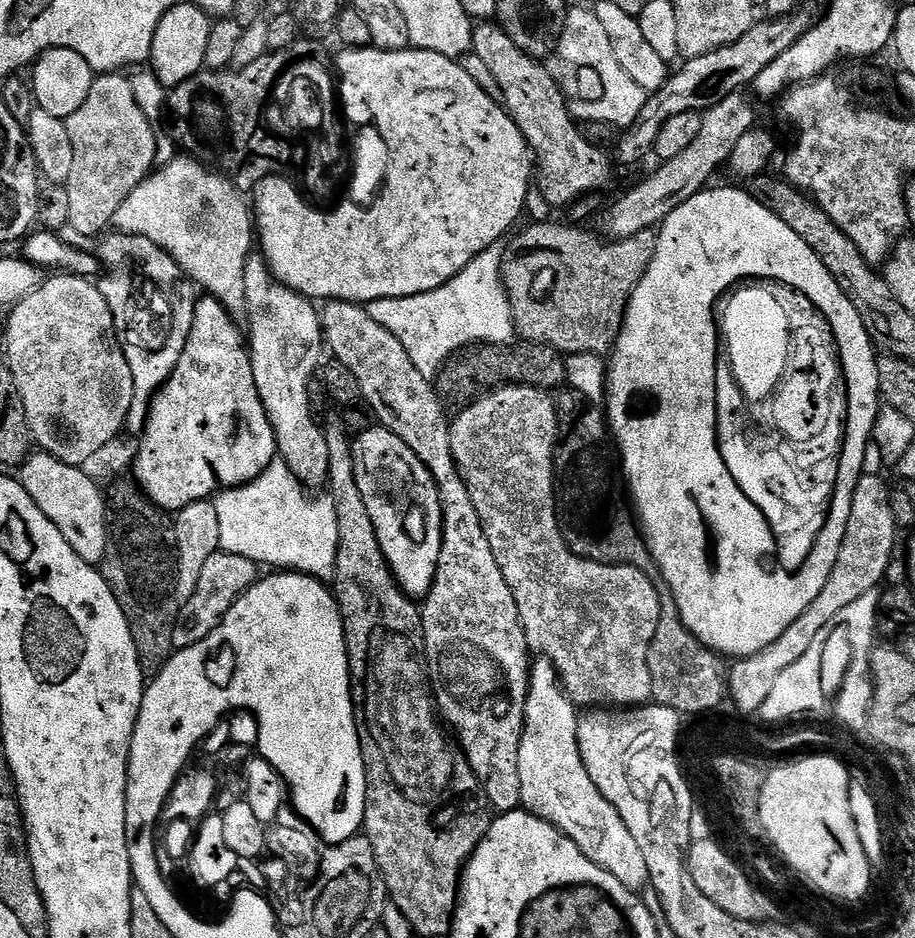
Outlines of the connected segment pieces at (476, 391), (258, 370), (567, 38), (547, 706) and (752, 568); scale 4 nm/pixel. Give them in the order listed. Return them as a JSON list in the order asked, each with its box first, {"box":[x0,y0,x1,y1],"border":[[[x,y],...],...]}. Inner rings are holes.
[{"box":[434,344,565,409],"border":[[[473,344],[461,348],[444,363],[440,375],[434,381],[434,387],[445,405],[456,404],[457,409],[467,408],[488,392],[506,384],[525,384],[531,388],[545,390],[559,389],[565,383],[564,361],[565,357],[561,353],[545,344]]]},{"box":[246,254,330,490],"border":[[[252,254],[246,262],[246,344],[250,349],[254,382],[258,386],[258,398],[262,398],[262,406],[270,418],[270,426],[274,430],[276,451],[279,459],[293,471],[303,487],[308,490],[320,490],[328,483],[330,470],[330,453],[326,450],[326,438],[323,427],[310,410],[312,396],[308,387],[321,367],[320,355],[326,352],[324,343],[324,327],[320,324],[320,312],[313,301],[308,300],[290,290],[282,282],[274,278],[263,255]]]},{"box":[558,7,649,130],"border":[[[569,7],[558,56],[561,56],[566,63],[572,64],[573,69],[595,70],[602,78],[602,86],[606,86],[606,94],[598,103],[588,103],[579,98],[569,103],[574,120],[582,124],[586,122],[617,124],[617,129],[623,130],[632,125],[634,118],[638,118],[638,114],[642,114],[642,106],[646,106],[649,93],[644,92],[642,86],[638,86],[638,82],[634,82],[634,78],[626,74],[626,70],[622,70],[618,57],[614,54],[614,46],[610,46],[610,37],[606,34],[602,22],[598,22],[595,11],[591,7]]]},{"box":[518,658,649,893],"border":[[[543,658],[537,661],[530,668],[524,734],[518,748],[518,782],[522,782],[520,803],[523,811],[533,812],[550,822],[563,836],[569,836],[590,862],[614,874],[614,878],[631,892],[643,893],[649,882],[642,849],[634,842],[630,830],[626,830],[622,814],[606,802],[590,774],[586,774],[578,750],[577,705],[564,691],[556,667]]]},{"box":[606,186,882,658],"border":[[[712,186],[694,194],[694,198],[690,198],[690,202],[682,202],[682,206],[678,206],[678,210],[674,210],[674,214],[670,214],[670,218],[666,218],[664,223],[659,225],[656,253],[642,282],[638,282],[634,294],[628,300],[628,308],[624,312],[624,324],[620,327],[616,344],[612,347],[610,359],[607,361],[606,419],[612,439],[618,449],[619,459],[622,461],[622,472],[626,477],[626,488],[630,493],[631,503],[632,500],[636,503],[637,513],[635,512],[635,515],[638,517],[638,527],[644,541],[648,544],[648,549],[652,551],[652,557],[656,560],[659,575],[664,575],[664,580],[668,583],[669,590],[672,591],[673,601],[671,600],[671,603],[680,613],[681,622],[713,652],[719,652],[725,658],[743,658],[758,654],[774,642],[778,642],[778,638],[782,638],[782,634],[786,634],[786,630],[790,630],[790,626],[794,626],[794,622],[798,622],[798,618],[802,618],[802,614],[812,605],[814,598],[818,598],[818,594],[822,594],[822,588],[826,586],[838,563],[842,542],[846,538],[854,490],[865,471],[864,459],[868,456],[868,448],[870,450],[872,431],[876,416],[882,407],[882,397],[878,386],[877,349],[873,345],[858,310],[854,310],[850,298],[846,298],[846,294],[842,294],[838,282],[830,274],[830,270],[826,270],[826,266],[822,266],[818,254],[814,254],[814,250],[810,250],[810,246],[806,246],[806,242],[802,242],[802,238],[798,238],[798,234],[794,234],[794,230],[790,230],[790,226],[786,226],[786,222],[782,222],[782,218],[778,218],[765,204],[758,203],[743,187],[716,187]],[[738,278],[742,278],[748,286],[758,286],[758,288],[764,288],[771,292],[777,291],[776,280],[788,288],[793,288],[796,292],[801,292],[817,308],[813,309],[822,317],[823,323],[830,326],[832,336],[836,340],[836,350],[828,350],[828,346],[824,344],[824,346],[820,346],[818,352],[814,352],[814,358],[810,358],[812,356],[810,346],[790,342],[788,354],[788,368],[796,368],[796,384],[792,384],[792,390],[790,390],[793,396],[790,400],[790,412],[792,414],[806,412],[806,420],[816,422],[816,424],[806,426],[806,428],[814,428],[808,432],[808,436],[810,436],[808,440],[812,446],[798,446],[788,440],[772,440],[771,426],[766,422],[766,418],[772,415],[774,396],[752,398],[744,390],[742,380],[738,378],[738,372],[736,372],[732,346],[728,346],[726,340],[716,342],[716,332],[710,330],[708,304],[714,306],[715,300],[722,298],[732,288],[732,280],[738,280]],[[840,364],[848,364],[848,381],[845,384],[842,382]],[[846,434],[848,448],[844,448],[844,480],[840,480],[840,484],[832,484],[832,488],[800,488],[800,484],[812,484],[812,480],[816,480],[816,484],[824,484],[824,480],[828,480],[828,476],[832,476],[832,472],[836,472],[836,468],[832,468],[832,464],[836,464],[836,452],[840,452],[840,448],[836,448],[836,444],[841,444],[842,437]],[[740,438],[750,441],[750,454],[756,460],[760,460],[760,464],[776,464],[776,460],[789,460],[788,452],[796,452],[796,468],[776,468],[776,480],[772,480],[772,476],[768,476],[768,480],[764,480],[764,476],[760,476],[760,468],[756,468],[756,464],[748,464],[748,468],[744,468],[744,464],[736,464],[736,468],[729,468],[732,462],[728,462],[728,460],[740,460],[740,456],[724,456],[724,450],[726,450],[728,442],[740,440]],[[763,440],[766,442],[765,449],[760,444]],[[784,480],[792,480],[792,484],[796,484],[796,488],[784,488]]]}]

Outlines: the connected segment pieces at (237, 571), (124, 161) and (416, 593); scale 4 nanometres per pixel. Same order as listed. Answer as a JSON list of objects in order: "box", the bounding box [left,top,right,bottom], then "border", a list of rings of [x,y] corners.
[{"box":[172,551,261,649],"border":[[[223,551],[216,552],[206,562],[190,600],[180,605],[180,613],[172,635],[173,649],[189,648],[207,638],[220,625],[224,615],[231,610],[234,601],[244,592],[251,590],[261,576],[261,565],[250,558],[238,557],[237,554]]]},{"box":[64,74,157,238],"border":[[[100,74],[93,79],[86,102],[64,121],[74,146],[74,167],[67,190],[70,196],[68,226],[85,238],[99,237],[111,225],[118,206],[157,167],[156,132],[140,109],[140,100],[124,74]]]},{"box":[352,426,444,598],"border":[[[373,426],[359,437],[355,437],[352,446],[354,458],[354,474],[358,478],[358,490],[362,490],[362,502],[366,502],[366,511],[370,514],[370,522],[374,522],[374,530],[378,534],[378,546],[382,546],[382,554],[399,582],[404,593],[413,598],[423,598],[434,586],[434,578],[438,570],[438,556],[442,554],[442,538],[444,537],[444,515],[440,505],[440,491],[436,489],[430,470],[398,438],[389,428]]]}]

